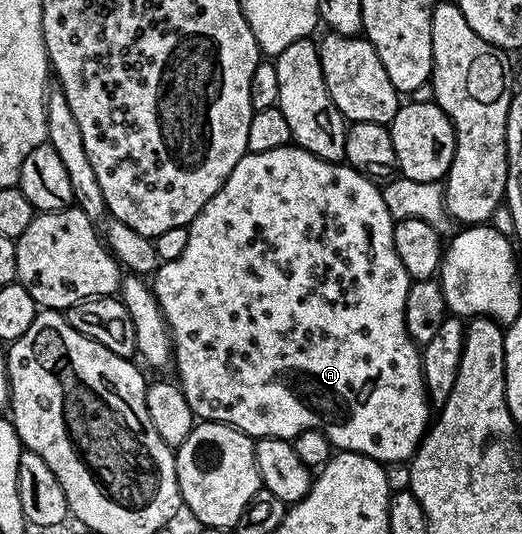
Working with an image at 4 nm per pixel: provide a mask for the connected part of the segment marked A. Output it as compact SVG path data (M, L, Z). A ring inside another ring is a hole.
M298 146L248 152L233 166L221 190L191 219L185 250L172 261L162 261L153 274L153 291L171 331L173 369L179 375L177 383L185 394L185 402L189 402L200 421L228 424L252 438L276 436L289 441L305 430L321 430L329 438L332 449L365 454L384 466L407 462L414 456L432 423L433 408L423 385L420 349L411 341L405 326L405 298L412 279L405 266L401 266L401 258L397 258L393 246L395 221L386 209L382 192L380 185L362 176L350 164L322 160Z

